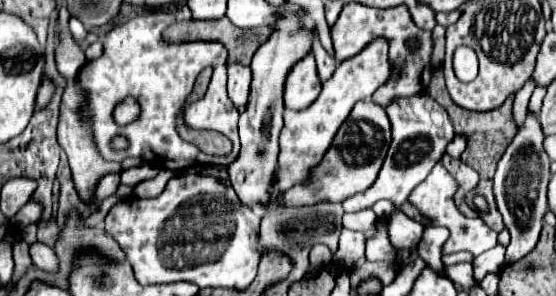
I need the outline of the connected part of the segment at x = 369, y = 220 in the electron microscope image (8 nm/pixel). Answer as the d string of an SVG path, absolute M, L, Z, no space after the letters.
M371 208L356 213L345 213L342 218L342 224L345 228L361 232L373 228L375 222L377 222L377 216Z

